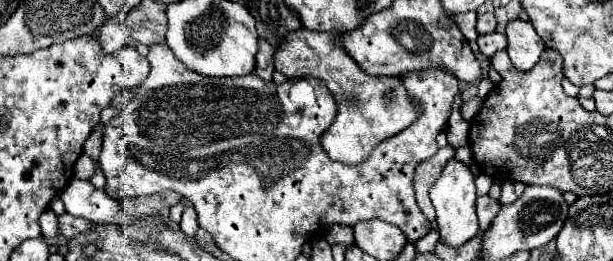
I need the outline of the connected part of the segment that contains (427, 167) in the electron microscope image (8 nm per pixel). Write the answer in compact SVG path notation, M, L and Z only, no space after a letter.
M443 147L439 149L431 159L419 163L417 171L415 171L415 191L417 191L417 203L421 207L421 211L427 215L427 219L435 219L435 209L431 205L429 199L429 189L433 187L433 183L439 179L443 167L447 165L449 159L455 157L455 149L453 147Z

